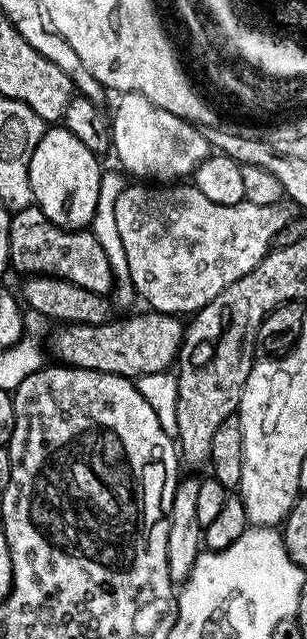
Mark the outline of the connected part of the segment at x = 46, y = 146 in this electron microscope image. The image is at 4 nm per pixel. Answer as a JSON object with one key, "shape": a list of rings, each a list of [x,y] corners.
{"shape":[[[65,128],[44,129],[41,140],[36,142],[29,160],[29,184],[34,205],[53,224],[64,230],[82,230],[94,220],[99,194],[100,159],[73,132]]]}

